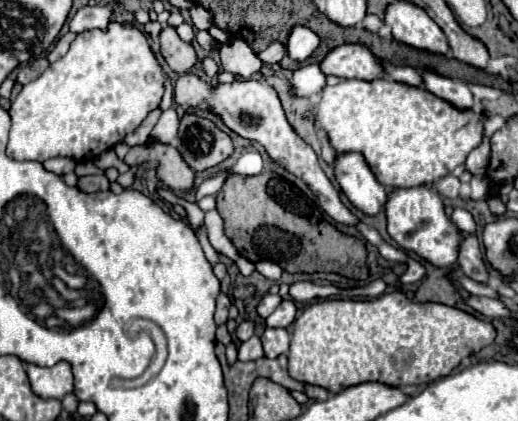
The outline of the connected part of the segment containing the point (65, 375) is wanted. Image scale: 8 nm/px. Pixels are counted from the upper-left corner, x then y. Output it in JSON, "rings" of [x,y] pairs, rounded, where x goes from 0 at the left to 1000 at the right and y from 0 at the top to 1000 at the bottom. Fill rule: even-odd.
{"rings":[[[110,860],[98,874],[52,865],[52,893],[60,907],[60,926],[75,945],[118,950],[125,936],[141,931],[141,884],[133,860]]]}

